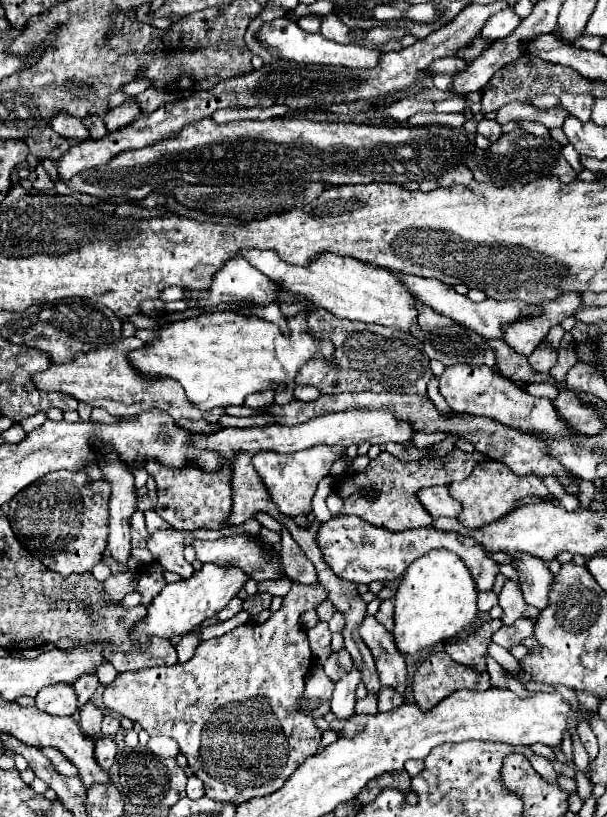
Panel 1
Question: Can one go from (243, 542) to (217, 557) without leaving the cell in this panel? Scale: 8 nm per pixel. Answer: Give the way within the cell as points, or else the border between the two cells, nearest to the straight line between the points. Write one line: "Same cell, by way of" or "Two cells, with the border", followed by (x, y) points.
Same cell, by way of (230, 550)

